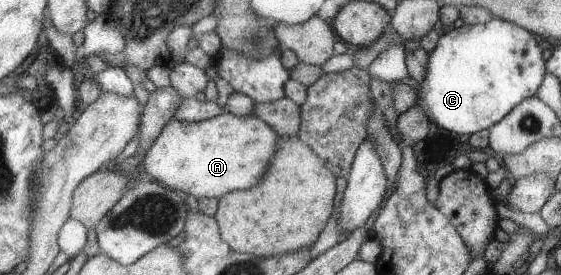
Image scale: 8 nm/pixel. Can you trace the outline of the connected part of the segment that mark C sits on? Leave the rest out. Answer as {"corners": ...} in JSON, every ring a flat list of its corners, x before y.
{"corners":[[496,17,482,24,463,24,444,32,427,56,426,72,414,89,415,105,422,108,422,114,430,123,459,135,489,129,504,119,518,103,535,95,538,84,544,78,544,60,536,38,527,30,522,30,520,25]]}

